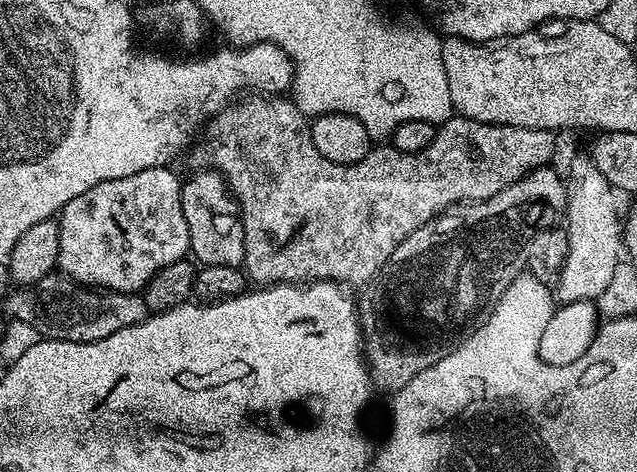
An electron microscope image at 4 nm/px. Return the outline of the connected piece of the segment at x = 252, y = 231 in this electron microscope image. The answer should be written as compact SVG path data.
M283 97L276 99L279 99L276 103L267 103L264 107L258 107L255 103L241 104L242 102L226 107L224 111L207 120L201 134L194 140L189 151L189 156L191 155L192 161L196 163L194 165L196 168L210 169L222 175L238 202L239 214L243 216L243 232L245 233L243 267L248 280L255 285L274 285L276 283L306 285L324 281L340 285L348 285L347 283L362 285L386 265L393 249L397 249L397 245L401 245L401 241L405 241L405 237L409 237L409 233L413 233L422 223L428 223L433 217L437 217L443 212L446 207L454 207L456 203L464 201L476 203L479 199L493 197L493 193L501 193L501 189L513 185L513 181L525 177L531 171L536 171L538 167L548 166L552 162L551 158L555 155L556 136L550 131L529 129L528 127L498 127L496 123L478 123L472 119L452 117L444 121L436 130L430 145L417 153L400 155L396 147L375 145L361 161L357 161L353 165L337 165L333 161L321 157L321 153L317 153L317 145L313 145L308 116L304 115L294 102L287 100L286 103Z

